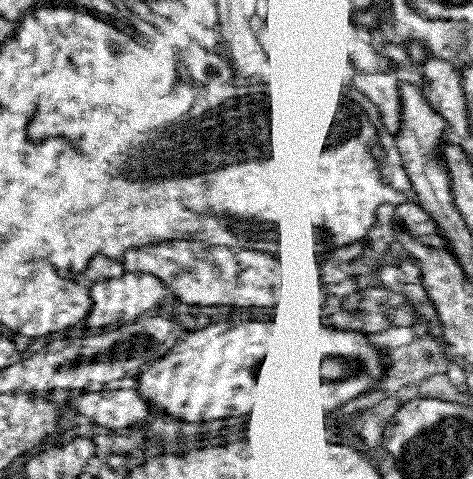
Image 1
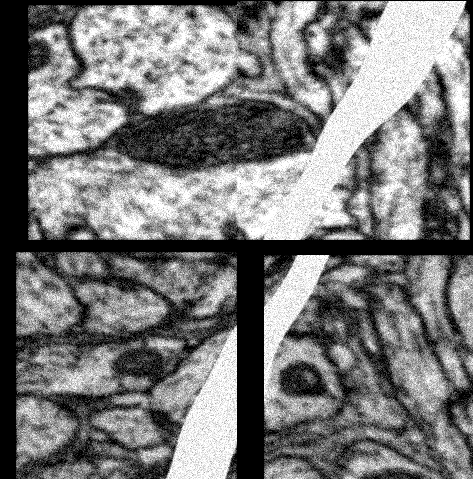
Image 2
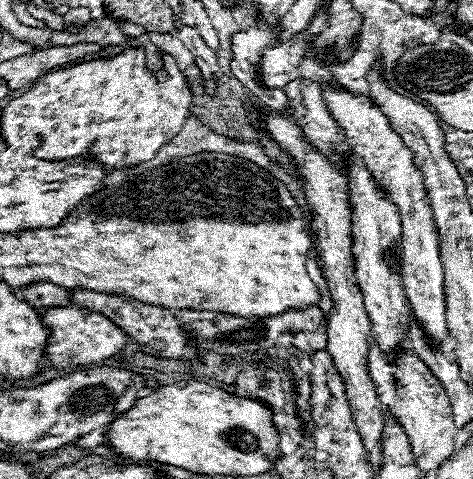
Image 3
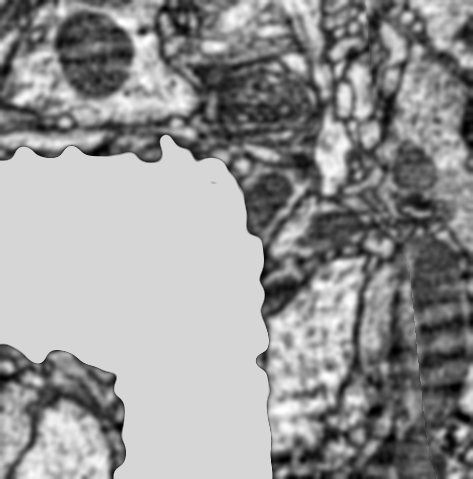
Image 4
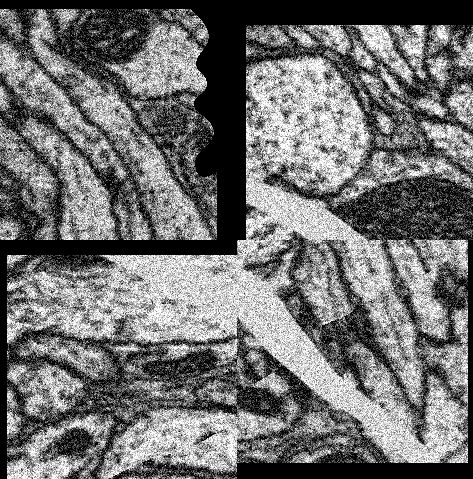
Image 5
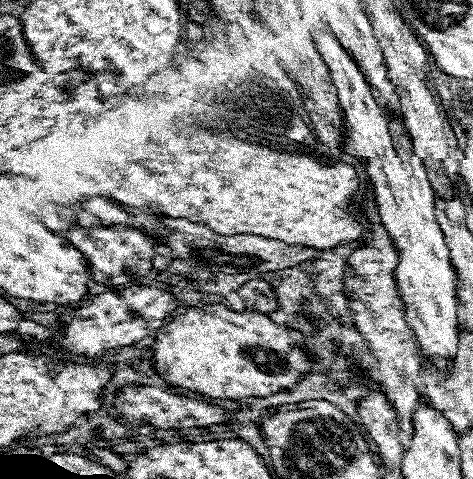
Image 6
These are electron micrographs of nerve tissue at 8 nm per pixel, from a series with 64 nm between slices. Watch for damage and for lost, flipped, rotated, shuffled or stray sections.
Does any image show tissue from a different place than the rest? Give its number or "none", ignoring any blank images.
4

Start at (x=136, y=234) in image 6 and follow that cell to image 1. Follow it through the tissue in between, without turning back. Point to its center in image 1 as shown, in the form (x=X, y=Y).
(x=117, y=301)

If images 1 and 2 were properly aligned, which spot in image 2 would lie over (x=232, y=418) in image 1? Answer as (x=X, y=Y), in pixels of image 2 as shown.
(x=269, y=433)

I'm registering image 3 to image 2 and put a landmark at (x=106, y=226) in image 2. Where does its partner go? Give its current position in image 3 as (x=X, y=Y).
(x=71, y=278)

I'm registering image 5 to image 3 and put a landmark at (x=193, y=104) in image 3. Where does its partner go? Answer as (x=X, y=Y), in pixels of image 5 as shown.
(x=370, y=139)

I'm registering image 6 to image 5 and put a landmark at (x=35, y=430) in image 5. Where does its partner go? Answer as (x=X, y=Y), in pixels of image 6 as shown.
(x=91, y=294)

